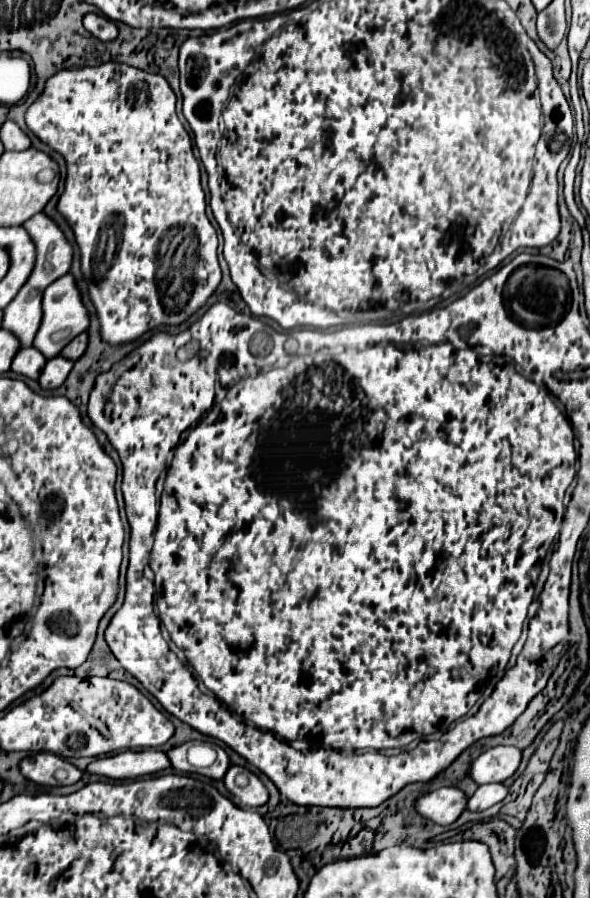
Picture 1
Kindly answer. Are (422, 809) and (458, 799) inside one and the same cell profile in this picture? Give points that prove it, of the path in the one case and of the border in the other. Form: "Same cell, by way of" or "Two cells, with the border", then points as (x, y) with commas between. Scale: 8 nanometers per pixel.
Same cell, by way of (449, 799)

